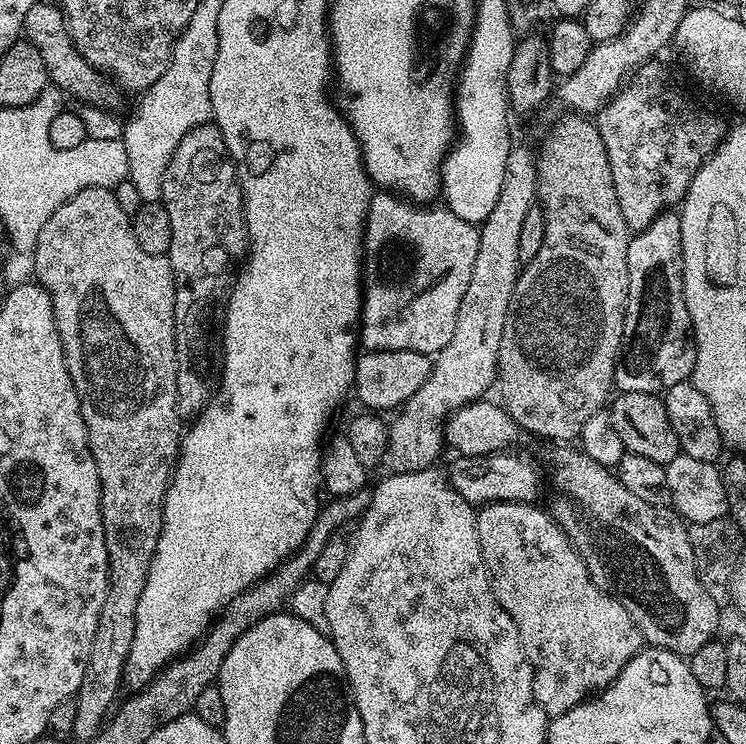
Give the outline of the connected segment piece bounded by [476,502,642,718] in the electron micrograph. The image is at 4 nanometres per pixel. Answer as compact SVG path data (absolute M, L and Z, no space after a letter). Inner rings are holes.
M528 502L483 505L477 513L476 529L478 530L479 544L483 548L483 560L486 562L495 597L498 598L499 604L510 614L515 625L518 626L519 640L522 642L523 652L526 654L527 660L532 664L534 698L538 702L538 706L542 706L544 713L551 718L566 714L566 710L578 706L583 700L589 699L593 694L612 684L614 678L618 678L618 674L626 666L626 662L630 662L630 658L634 658L640 653L642 637L638 626L634 626L634 618L630 618L630 614L626 614L626 608L612 596L605 594L589 578L585 563L582 562L581 556L577 554L565 532L557 526L555 520L545 509L542 511L536 507L538 506Z

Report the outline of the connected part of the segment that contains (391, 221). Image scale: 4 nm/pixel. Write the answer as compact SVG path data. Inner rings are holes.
M380 190L373 195L368 207L368 219L364 221L364 239L362 241L362 307L360 310L359 343L370 352L389 352L390 350L414 350L435 354L441 352L454 338L454 326L458 322L458 314L462 306L462 294L466 294L466 286L470 286L470 274L474 271L474 258L478 258L478 242L480 229L475 224L458 218L447 206L421 206L391 190Z

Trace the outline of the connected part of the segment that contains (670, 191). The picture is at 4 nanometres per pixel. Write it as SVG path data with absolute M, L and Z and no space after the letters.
M649 62L641 64L636 69L630 82L625 83L624 87L612 97L611 100L605 103L604 107L599 112L595 113L594 123L598 134L602 134L602 142L606 146L606 158L610 158L610 172L614 174L614 190L618 194L618 206L622 206L622 216L626 218L629 229L633 233L641 232L646 226L650 226L650 222L654 222L654 218L658 218L663 212L669 211L673 206L679 205L683 201L684 193L688 191L690 182L694 178L694 174L701 168L704 163L712 157L716 147L719 146L725 138L726 127L716 116L711 116L704 108L699 108L674 81L668 77L668 72L662 65L656 64L660 62Z

